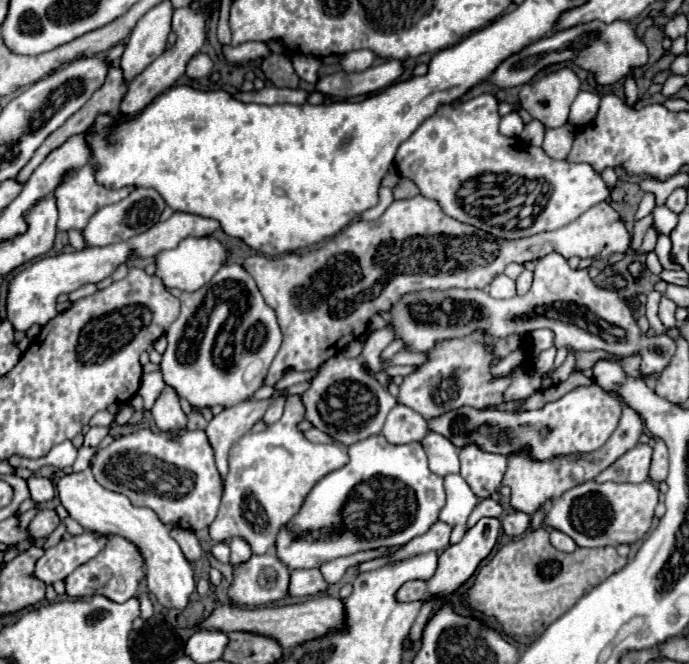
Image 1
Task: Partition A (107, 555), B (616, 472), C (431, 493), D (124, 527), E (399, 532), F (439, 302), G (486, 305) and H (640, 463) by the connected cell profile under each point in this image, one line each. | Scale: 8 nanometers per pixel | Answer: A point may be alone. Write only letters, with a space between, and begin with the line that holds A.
A
B H
C E
D
F G

